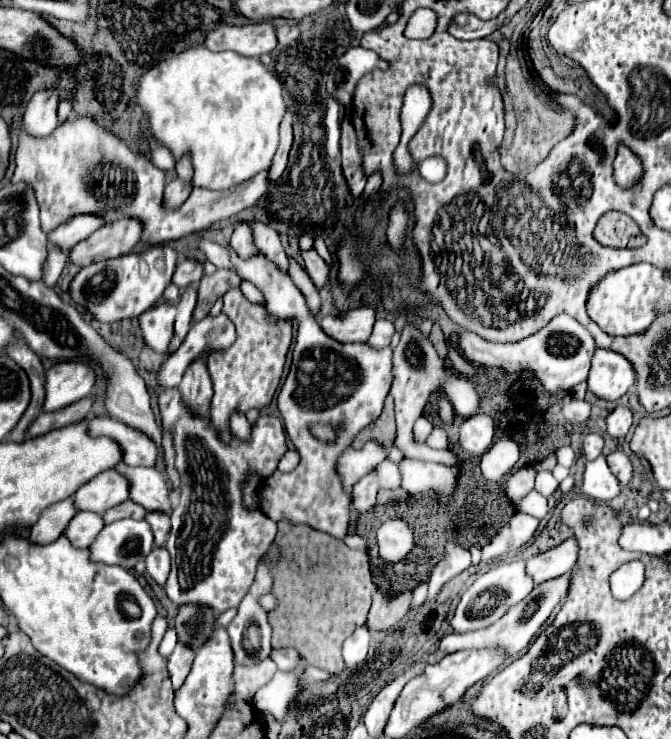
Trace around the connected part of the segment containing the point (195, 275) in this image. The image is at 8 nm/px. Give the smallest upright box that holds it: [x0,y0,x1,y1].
[172,259,204,287]

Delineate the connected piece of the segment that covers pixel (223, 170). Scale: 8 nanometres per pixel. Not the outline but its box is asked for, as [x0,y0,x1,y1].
[136,45,286,189]

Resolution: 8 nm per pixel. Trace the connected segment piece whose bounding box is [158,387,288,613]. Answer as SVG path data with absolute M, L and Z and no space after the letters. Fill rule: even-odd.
M176 387L160 393L162 427L174 433L176 469L182 475L180 501L172 511L172 531L166 549L172 557L172 571L166 581L166 593L174 605L198 603L218 613L238 607L254 583L258 561L266 555L276 535L276 523L262 511L246 511L242 507L240 485L246 473L258 473L262 479L276 471L276 465L288 449L284 425L280 417L260 415L252 427L250 443L234 437L230 445L222 445L208 419L186 413Z

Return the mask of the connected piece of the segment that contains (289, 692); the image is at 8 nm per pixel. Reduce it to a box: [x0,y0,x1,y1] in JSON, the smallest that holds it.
[254,671,300,719]

